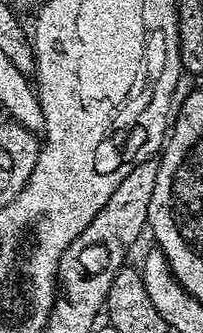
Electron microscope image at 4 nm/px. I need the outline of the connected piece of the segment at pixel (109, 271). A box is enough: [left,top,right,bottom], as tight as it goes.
[57,158,159,301]

